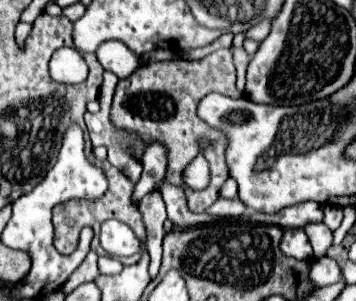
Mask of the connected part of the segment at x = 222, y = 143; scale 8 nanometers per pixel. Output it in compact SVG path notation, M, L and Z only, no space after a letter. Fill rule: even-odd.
M218 49L198 61L184 61L184 59L172 59L172 61L154 61L148 65L142 65L138 71L130 75L130 79L122 79L116 89L114 105L112 105L112 123L116 127L136 131L140 137L140 143L146 143L148 139L156 139L168 147L168 175L166 183L184 185L184 191L188 193L188 207L192 207L194 213L210 207L218 195L220 187L228 179L228 165L226 165L226 135L210 125L206 125L198 115L196 107L202 97L208 93L222 93L228 97L244 97L236 89L236 69L232 63L230 49ZM198 137L206 137L212 141L212 147L204 151L206 161L210 163L210 187L194 191L190 189L182 175L188 163L198 155Z

